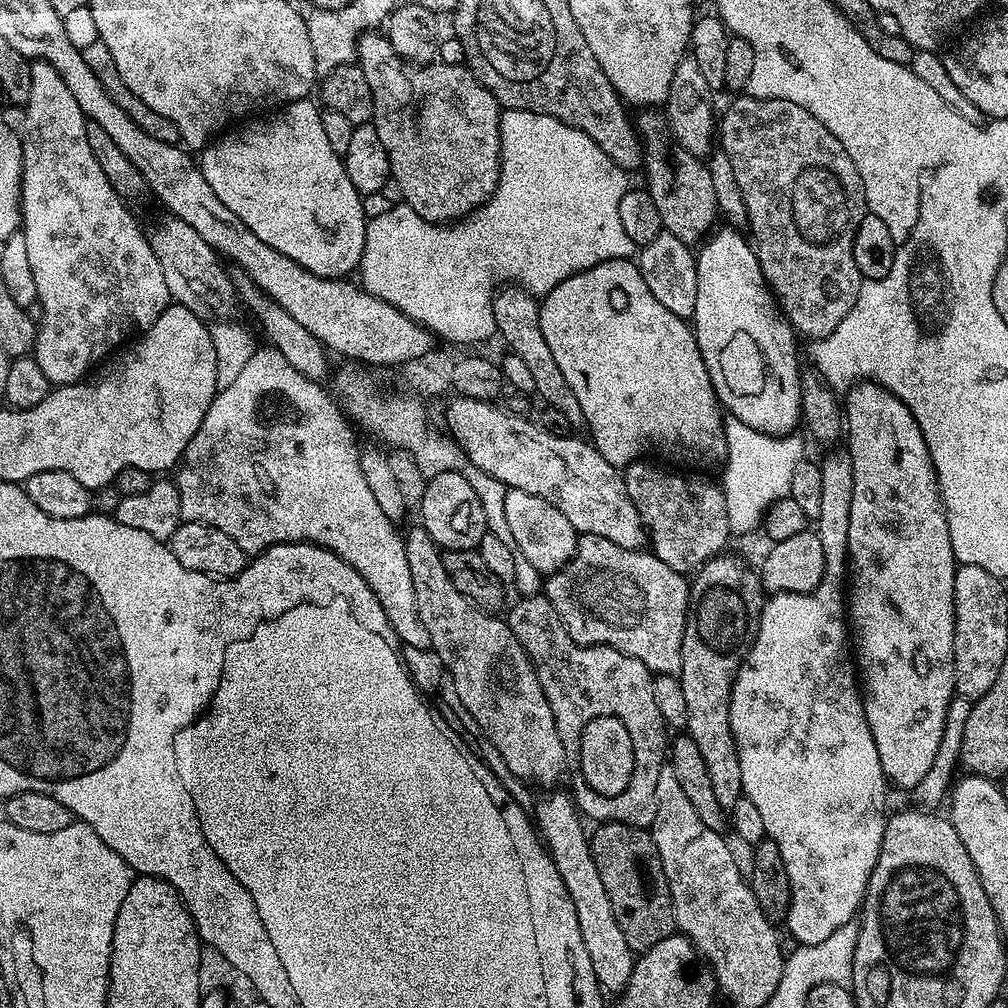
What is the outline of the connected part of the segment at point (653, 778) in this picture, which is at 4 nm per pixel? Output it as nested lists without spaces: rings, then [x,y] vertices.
[[[543,594],[520,596],[517,601],[506,613],[506,619],[510,630],[518,638],[518,642],[522,642],[536,668],[538,682],[542,682],[542,690],[546,694],[546,702],[550,702],[554,722],[558,726],[558,738],[562,738],[562,746],[576,746],[576,736],[580,746],[582,734],[578,732],[580,728],[592,724],[594,718],[590,716],[596,712],[624,716],[628,724],[626,728],[634,736],[636,744],[636,772],[640,772],[640,804],[636,806],[634,814],[622,816],[628,818],[630,826],[651,829],[656,813],[658,778],[666,767],[666,753],[670,748],[669,733],[666,731],[662,714],[658,714],[658,705],[654,702],[654,673],[642,662],[638,662],[638,658],[622,654],[622,650],[614,650],[605,644],[575,644],[566,626],[562,626],[562,618],[558,618],[554,606]]]

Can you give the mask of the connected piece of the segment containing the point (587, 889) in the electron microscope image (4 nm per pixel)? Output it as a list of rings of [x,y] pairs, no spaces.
[[[560,790],[545,791],[548,793],[535,801],[534,823],[554,866],[558,866],[558,874],[562,874],[562,882],[566,882],[570,902],[574,902],[574,914],[578,914],[578,930],[582,930],[582,942],[586,942],[586,954],[590,954],[590,966],[594,966],[601,989],[608,994],[619,994],[626,982],[630,982],[634,953],[618,926],[618,918],[614,918],[614,906],[610,906],[606,886],[602,886],[602,874],[598,874],[592,857],[589,833],[584,833],[582,813],[567,791],[556,791]]]

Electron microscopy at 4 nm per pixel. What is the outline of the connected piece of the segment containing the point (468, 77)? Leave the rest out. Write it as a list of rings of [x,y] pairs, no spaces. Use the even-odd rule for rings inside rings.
[[[373,30],[364,33],[360,41],[356,44],[356,55],[358,63],[366,74],[366,82],[372,91],[372,118],[371,123],[375,124],[378,130],[378,139],[386,150],[386,158],[390,158],[391,183],[396,184],[400,191],[399,199],[408,204],[424,220],[429,220],[432,224],[442,224],[445,222],[455,222],[470,212],[476,211],[480,205],[485,204],[494,194],[496,183],[500,180],[500,114],[502,105],[496,99],[496,95],[491,92],[485,84],[479,80],[467,67],[458,64],[442,64],[433,62],[431,64],[409,64],[390,46],[387,35],[383,31]]]

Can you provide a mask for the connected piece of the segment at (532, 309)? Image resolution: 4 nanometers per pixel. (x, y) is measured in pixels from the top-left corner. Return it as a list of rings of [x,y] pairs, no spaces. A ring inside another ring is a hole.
[[[504,286],[497,291],[492,301],[492,309],[499,339],[504,339],[508,343],[507,351],[518,354],[523,358],[526,367],[532,371],[536,387],[535,395],[541,396],[545,405],[562,410],[572,426],[583,425],[582,406],[578,406],[578,398],[574,398],[574,390],[570,390],[562,370],[558,370],[558,362],[554,362],[554,353],[550,351],[546,338],[542,338],[540,306],[537,297],[519,286]]]

